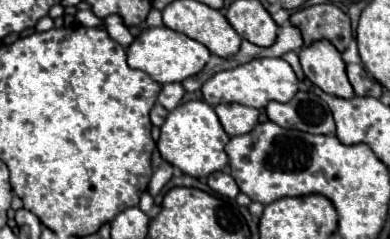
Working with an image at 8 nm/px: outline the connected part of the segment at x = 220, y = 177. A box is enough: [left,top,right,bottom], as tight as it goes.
[207,172,239,198]

